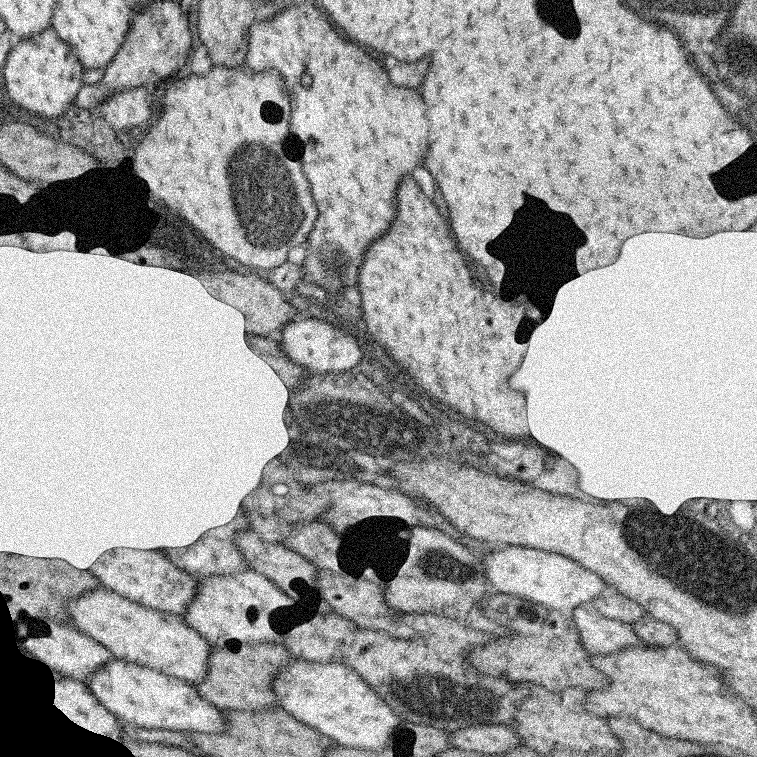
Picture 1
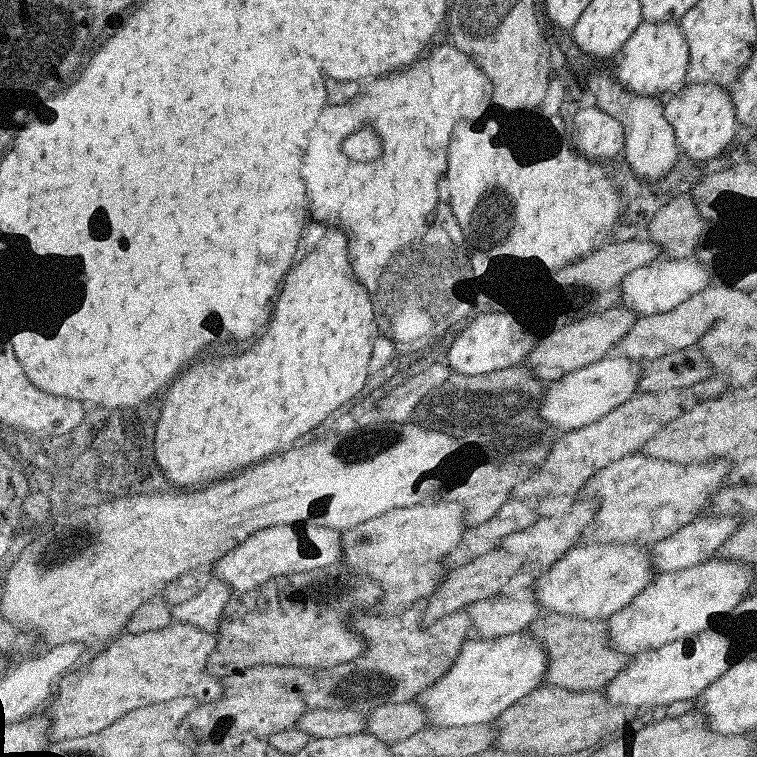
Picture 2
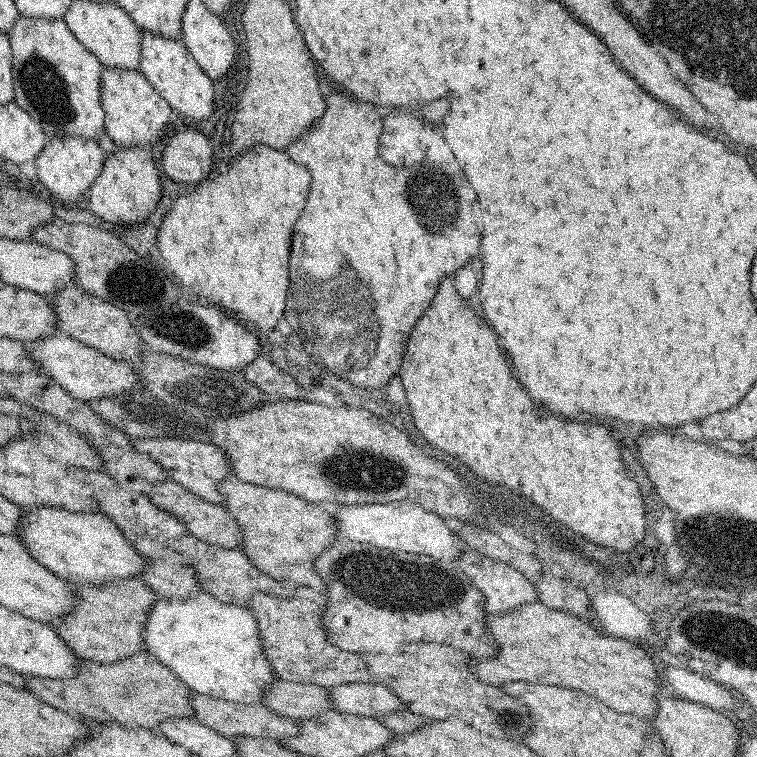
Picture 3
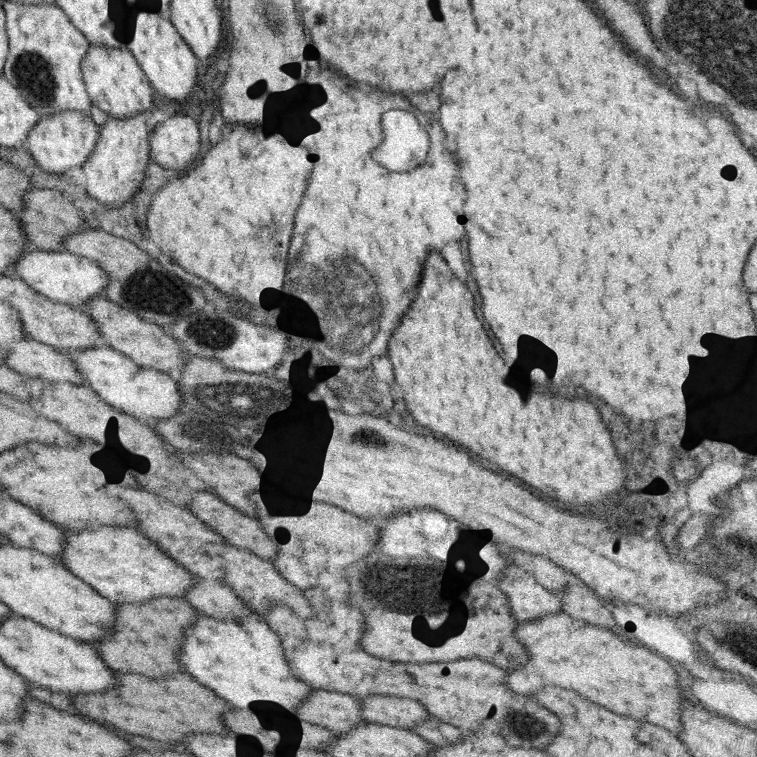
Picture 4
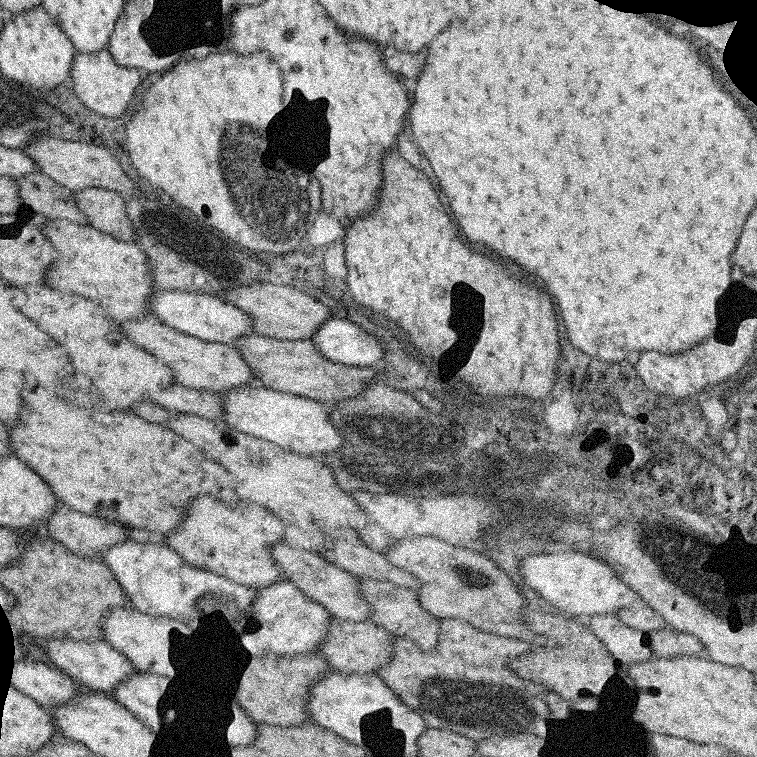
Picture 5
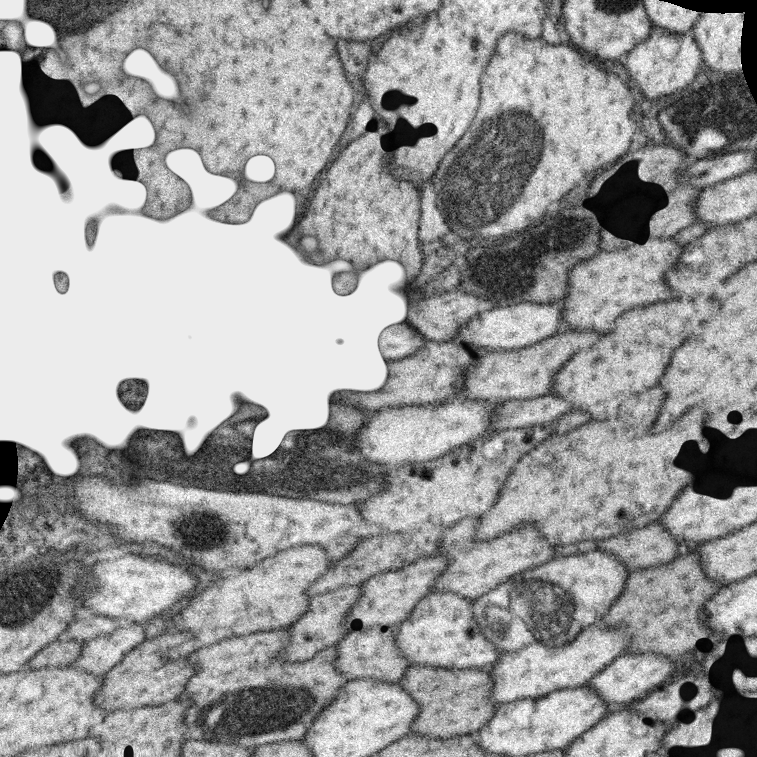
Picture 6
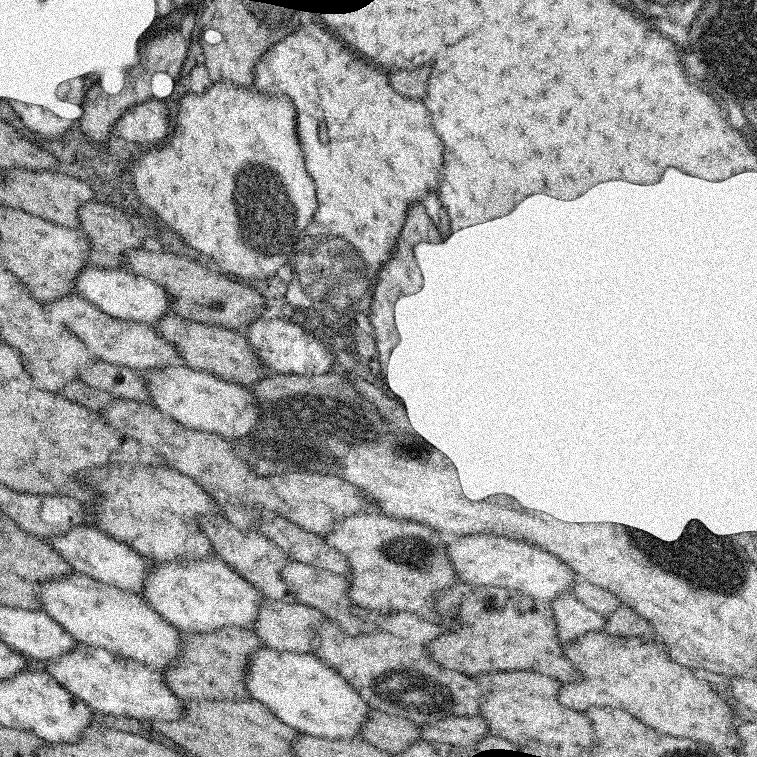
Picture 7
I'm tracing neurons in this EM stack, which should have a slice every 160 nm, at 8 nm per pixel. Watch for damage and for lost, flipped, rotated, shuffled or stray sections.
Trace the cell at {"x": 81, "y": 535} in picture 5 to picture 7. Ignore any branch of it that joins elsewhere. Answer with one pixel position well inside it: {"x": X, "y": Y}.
{"x": 43, "y": 516}

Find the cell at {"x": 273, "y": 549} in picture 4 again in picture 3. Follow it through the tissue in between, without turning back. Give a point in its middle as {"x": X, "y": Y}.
{"x": 211, "y": 522}

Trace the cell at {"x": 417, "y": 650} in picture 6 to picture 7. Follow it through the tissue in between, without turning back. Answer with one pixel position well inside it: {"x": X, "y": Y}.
{"x": 196, "y": 596}

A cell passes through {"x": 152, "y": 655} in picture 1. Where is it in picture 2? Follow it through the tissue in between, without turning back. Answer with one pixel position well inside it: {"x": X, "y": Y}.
{"x": 680, "y": 603}

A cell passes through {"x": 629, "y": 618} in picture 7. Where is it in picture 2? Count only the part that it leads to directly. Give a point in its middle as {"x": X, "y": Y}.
{"x": 153, "y": 615}

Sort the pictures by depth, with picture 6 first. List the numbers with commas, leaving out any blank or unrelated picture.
6, 5, 1, 7, 2, 4, 3

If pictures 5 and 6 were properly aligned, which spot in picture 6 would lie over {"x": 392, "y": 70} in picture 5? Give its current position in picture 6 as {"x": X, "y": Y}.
{"x": 364, "y": 70}

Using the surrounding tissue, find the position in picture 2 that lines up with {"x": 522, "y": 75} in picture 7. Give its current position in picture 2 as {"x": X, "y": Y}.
{"x": 234, "y": 75}

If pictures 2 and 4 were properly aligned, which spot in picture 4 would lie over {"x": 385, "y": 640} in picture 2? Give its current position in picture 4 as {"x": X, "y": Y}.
{"x": 371, "y": 640}

